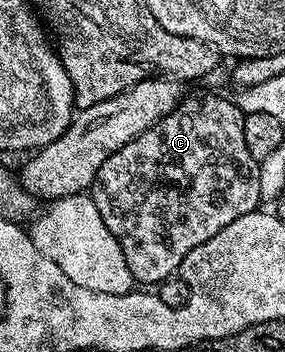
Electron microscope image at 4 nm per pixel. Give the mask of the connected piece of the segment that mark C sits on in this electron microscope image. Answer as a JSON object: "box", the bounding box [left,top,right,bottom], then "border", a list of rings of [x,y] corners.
{"box":[89,96,260,283],"border":[[[187,96],[159,122],[101,164],[89,193],[97,204],[97,212],[101,212],[101,220],[105,220],[105,228],[109,228],[117,244],[121,244],[125,264],[129,264],[129,272],[136,283],[167,281],[180,269],[191,249],[205,244],[233,220],[260,209],[259,162],[249,152],[249,144],[245,144],[244,117],[230,97]]]}

